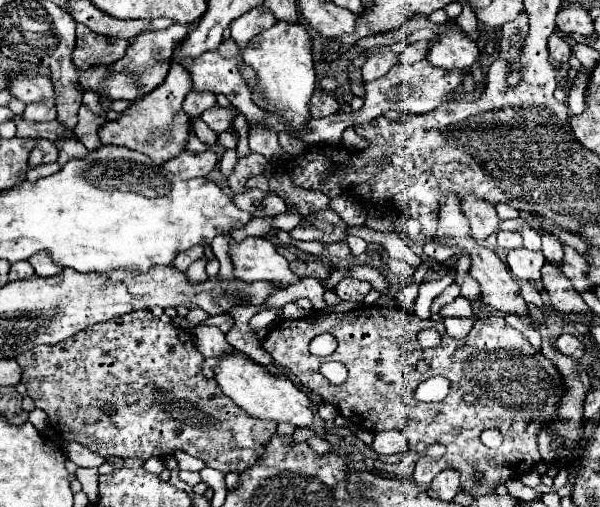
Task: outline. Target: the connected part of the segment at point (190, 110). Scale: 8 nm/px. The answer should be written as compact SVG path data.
M191 91L187 97L185 97L185 113L187 117L193 121L197 117L201 117L201 113L209 107L213 107L217 101L215 101L215 95L213 93L197 93L197 91Z

